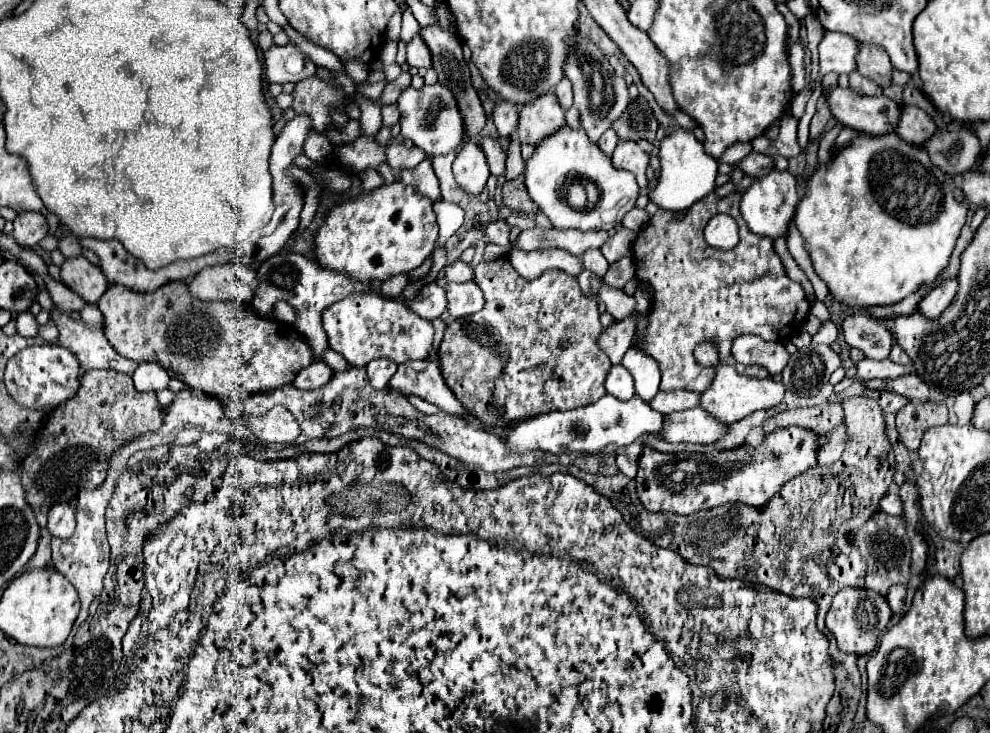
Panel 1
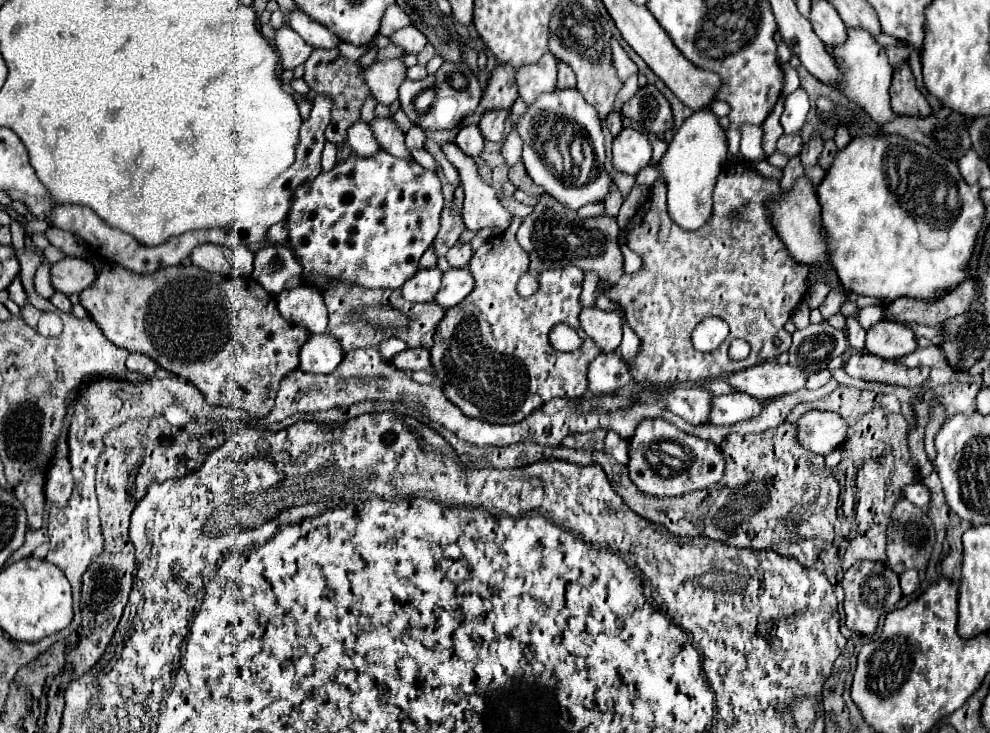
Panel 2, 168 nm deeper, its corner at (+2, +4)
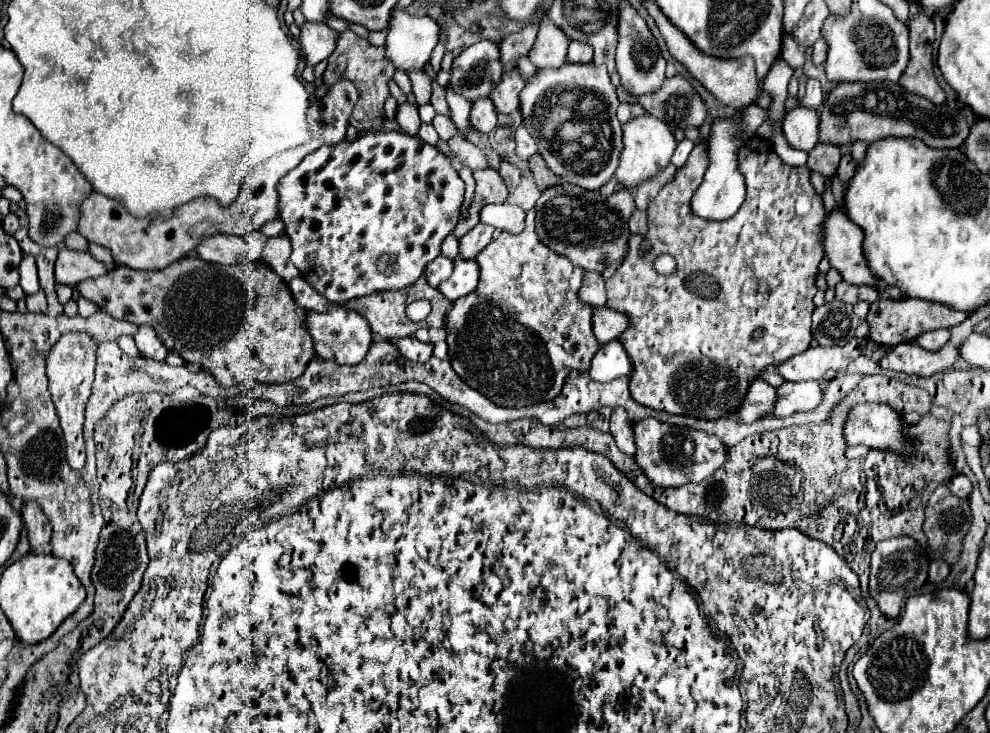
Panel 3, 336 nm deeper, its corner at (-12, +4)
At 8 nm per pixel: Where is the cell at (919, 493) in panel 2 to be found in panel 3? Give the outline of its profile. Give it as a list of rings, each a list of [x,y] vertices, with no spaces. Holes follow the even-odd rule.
[[[956,476],[954,480],[950,480],[948,482],[950,484],[950,488],[952,488],[952,492],[956,494],[956,496],[970,496],[970,492],[974,490],[974,482],[970,480],[970,478],[966,478],[966,476]]]

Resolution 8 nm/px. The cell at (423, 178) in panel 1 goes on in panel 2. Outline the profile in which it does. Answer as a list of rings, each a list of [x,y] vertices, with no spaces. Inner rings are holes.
[[[374,118],[372,122],[368,122],[368,126],[374,132],[374,138],[376,138],[378,146],[382,150],[386,150],[390,156],[412,158],[408,148],[404,146],[404,140],[402,140],[404,134],[396,128],[392,118]]]

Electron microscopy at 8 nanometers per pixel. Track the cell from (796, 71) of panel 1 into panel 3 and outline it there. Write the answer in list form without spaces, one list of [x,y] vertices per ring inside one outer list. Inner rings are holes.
[[[784,36],[784,40],[782,40],[782,54],[784,54],[786,62],[792,68],[802,68],[804,66],[804,48],[798,42],[794,42],[792,36]]]

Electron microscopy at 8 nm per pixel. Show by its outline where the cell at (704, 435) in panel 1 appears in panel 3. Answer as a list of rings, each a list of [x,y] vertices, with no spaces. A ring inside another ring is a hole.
[[[818,380],[810,382],[784,382],[778,388],[778,402],[772,416],[786,418],[794,412],[816,410],[822,404],[822,384]]]

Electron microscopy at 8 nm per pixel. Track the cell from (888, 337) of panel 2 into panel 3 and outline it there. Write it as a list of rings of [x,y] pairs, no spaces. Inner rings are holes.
[[[942,328],[942,330],[934,330],[934,332],[926,332],[922,336],[918,336],[914,342],[920,344],[922,348],[926,350],[940,350],[946,342],[950,340],[950,330],[948,328]]]

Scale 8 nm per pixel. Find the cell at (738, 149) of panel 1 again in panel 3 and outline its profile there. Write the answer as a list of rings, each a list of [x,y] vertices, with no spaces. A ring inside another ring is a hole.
[[[798,104],[792,110],[804,110],[804,114],[788,114],[782,122],[782,132],[790,146],[796,150],[810,152],[818,144],[818,128],[820,128],[820,112],[814,108],[806,108]]]

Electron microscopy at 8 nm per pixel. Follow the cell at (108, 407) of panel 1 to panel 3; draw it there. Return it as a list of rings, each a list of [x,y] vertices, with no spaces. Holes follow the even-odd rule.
[[[28,502],[22,510],[22,518],[32,550],[46,546],[50,542],[50,520],[46,520],[46,514],[38,508],[38,504]]]

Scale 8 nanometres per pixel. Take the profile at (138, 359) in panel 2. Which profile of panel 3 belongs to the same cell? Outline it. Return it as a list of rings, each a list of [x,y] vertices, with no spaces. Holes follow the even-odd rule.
[[[148,324],[138,326],[134,340],[136,340],[138,352],[142,356],[148,356],[148,358],[154,358],[154,360],[164,360],[166,354],[168,354],[168,348],[162,344],[162,340],[154,332],[154,328],[150,328]]]

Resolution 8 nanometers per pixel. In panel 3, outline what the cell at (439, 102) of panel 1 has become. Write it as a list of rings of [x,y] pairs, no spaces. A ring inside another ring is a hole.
[[[480,40],[462,50],[454,60],[450,84],[458,94],[464,94],[470,102],[478,96],[488,96],[494,80],[502,74],[500,46],[494,40]]]

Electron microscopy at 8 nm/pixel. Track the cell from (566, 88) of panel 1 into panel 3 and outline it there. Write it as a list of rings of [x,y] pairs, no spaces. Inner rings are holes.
[[[570,40],[568,44],[568,60],[578,60],[580,64],[590,62],[594,54],[594,48],[586,42],[578,42],[578,40]]]

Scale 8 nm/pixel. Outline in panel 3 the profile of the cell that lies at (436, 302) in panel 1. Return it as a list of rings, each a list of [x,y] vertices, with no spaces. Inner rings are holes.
[[[440,254],[440,256],[436,256],[436,258],[426,266],[424,276],[426,276],[426,280],[428,280],[428,284],[430,284],[432,288],[438,288],[438,284],[450,276],[452,268],[454,268],[454,266],[452,266],[452,260],[448,260],[446,256]]]

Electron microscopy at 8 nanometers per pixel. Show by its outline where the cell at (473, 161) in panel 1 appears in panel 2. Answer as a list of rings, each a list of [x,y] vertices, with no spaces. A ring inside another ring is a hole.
[[[476,124],[464,126],[456,136],[456,146],[470,158],[478,158],[484,150],[484,138]]]

